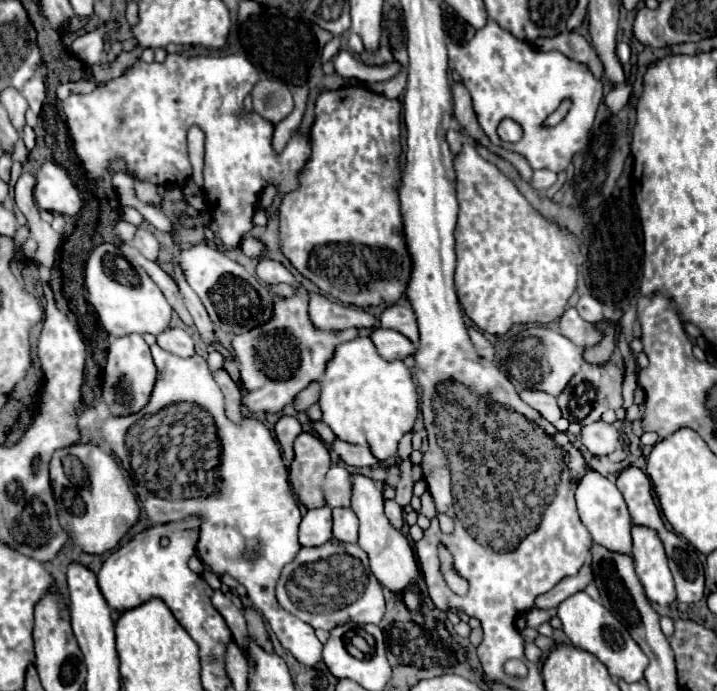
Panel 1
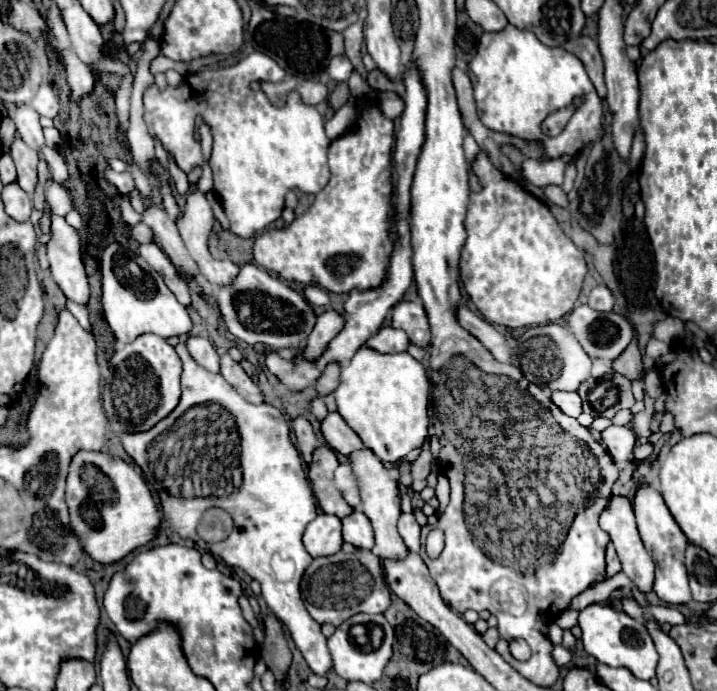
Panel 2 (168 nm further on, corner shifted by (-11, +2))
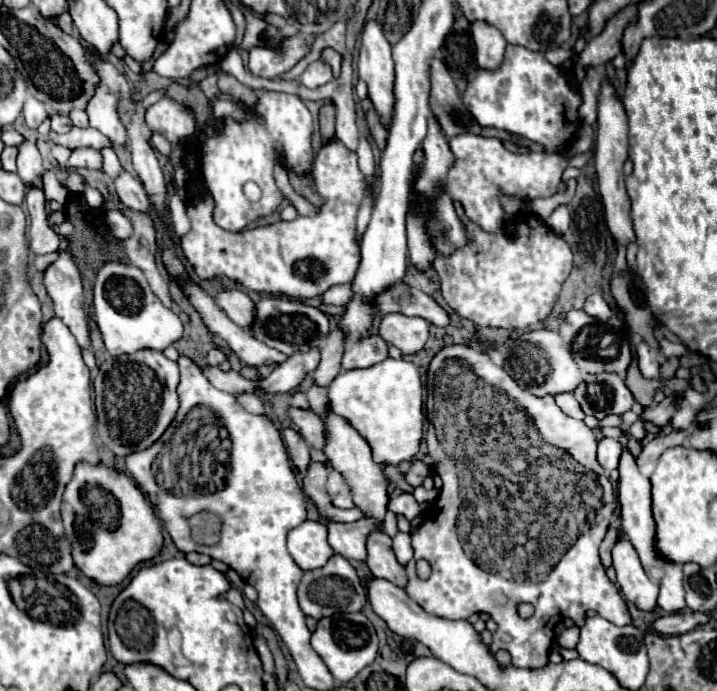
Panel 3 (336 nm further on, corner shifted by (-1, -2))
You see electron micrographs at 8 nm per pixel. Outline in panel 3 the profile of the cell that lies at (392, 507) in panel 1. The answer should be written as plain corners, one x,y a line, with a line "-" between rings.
398,532
394,538
394,554
398,558
400,564
406,564
410,558
412,558
412,546
410,546
410,534
404,534
404,532

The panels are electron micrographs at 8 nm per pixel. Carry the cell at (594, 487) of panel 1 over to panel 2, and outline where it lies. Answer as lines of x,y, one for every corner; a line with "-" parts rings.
612,496
606,510
602,512
600,516
600,526
610,534
614,546
616,546
616,552
618,552
618,558
622,562
622,572
636,584
636,588
640,592
652,592
652,584
654,584
654,562
652,562
652,556
646,552
642,540
640,540
640,534
638,534
638,528
636,528
636,520
634,520
634,510
632,510
632,504
628,498
624,496

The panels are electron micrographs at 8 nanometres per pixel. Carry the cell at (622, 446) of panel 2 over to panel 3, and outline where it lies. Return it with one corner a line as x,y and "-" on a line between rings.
602,438
598,442
598,462
600,462
600,466
606,472
618,468
618,460
620,460
622,450
624,450
624,446
620,444
618,438

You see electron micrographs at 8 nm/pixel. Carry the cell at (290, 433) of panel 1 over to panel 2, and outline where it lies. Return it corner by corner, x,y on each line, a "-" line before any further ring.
298,416
294,418
292,422
292,428
294,428
294,436
296,436
296,446
302,454
302,458
310,464
312,462
312,452
320,446
310,422
304,418
304,416

